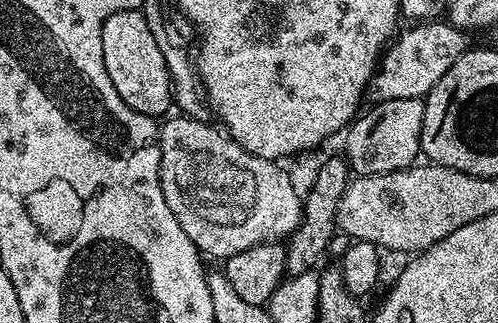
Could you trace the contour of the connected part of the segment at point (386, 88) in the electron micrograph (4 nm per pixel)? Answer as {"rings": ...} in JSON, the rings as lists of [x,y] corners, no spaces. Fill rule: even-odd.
{"rings":[[[442,19],[415,24],[402,38],[400,37],[385,50],[369,83],[368,89],[372,97],[374,93],[375,102],[425,98],[426,94],[432,91],[432,87],[436,87],[436,83],[444,79],[444,71],[448,71],[448,67],[452,67],[452,63],[456,63],[456,59],[460,59],[460,55],[468,48],[468,42],[462,38],[465,37],[463,30],[454,28]]]}

